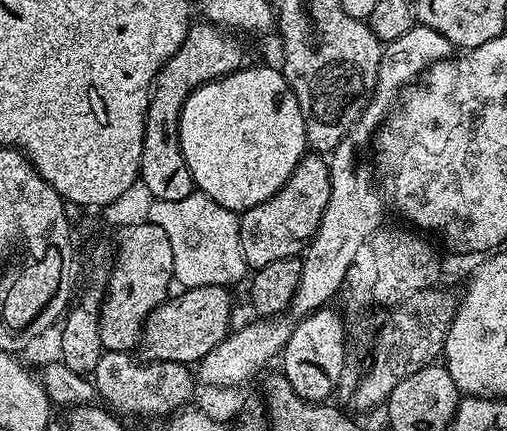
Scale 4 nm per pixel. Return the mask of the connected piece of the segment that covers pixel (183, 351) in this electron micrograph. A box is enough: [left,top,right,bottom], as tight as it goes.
[142,285,232,366]

